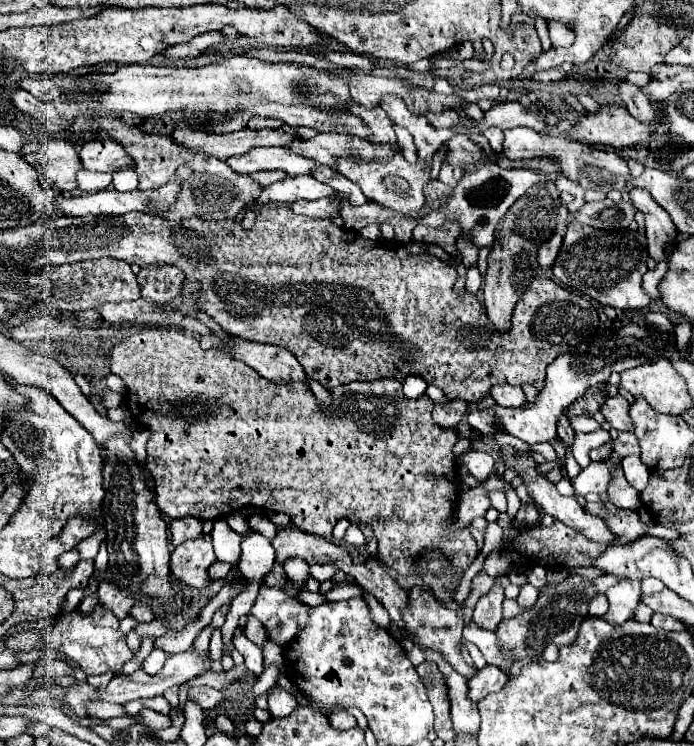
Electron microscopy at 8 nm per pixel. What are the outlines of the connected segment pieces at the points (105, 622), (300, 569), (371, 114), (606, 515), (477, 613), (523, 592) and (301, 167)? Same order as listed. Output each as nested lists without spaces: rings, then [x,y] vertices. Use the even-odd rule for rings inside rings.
[[[100,603],[88,615],[78,609],[62,613],[44,635],[44,653],[68,655],[86,675],[100,675],[108,671],[118,675],[122,673],[122,665],[134,659],[134,651],[126,645],[126,635],[118,629],[118,619],[114,619],[112,611],[106,611]]]
[[[286,559],[284,563],[284,571],[286,571],[286,577],[288,577],[288,585],[284,587],[284,591],[288,595],[296,595],[300,587],[304,587],[306,583],[306,577],[310,573],[310,565],[304,561],[304,559]]]
[[[350,107],[350,109],[340,109],[340,111],[348,111],[348,113],[358,115],[364,121],[364,125],[370,127],[370,131],[372,131],[372,135],[368,137],[370,143],[390,143],[396,147],[396,135],[394,135],[392,123],[382,109],[366,111],[364,107]]]
[[[590,501],[586,503],[586,511],[600,515],[606,525],[620,537],[622,545],[636,541],[644,531],[648,531],[650,525],[644,525],[638,519],[636,511],[626,511],[626,509],[616,509],[612,503],[600,503],[600,501]]]
[[[496,585],[488,595],[484,595],[478,601],[472,619],[482,629],[494,631],[502,619],[502,601],[504,601],[504,589],[502,589],[502,585]]]
[[[526,583],[526,585],[520,589],[520,595],[518,595],[516,601],[518,601],[522,607],[530,609],[530,607],[536,603],[536,599],[538,599],[538,589],[532,587],[530,583]]]
[[[252,147],[242,155],[228,157],[226,163],[234,171],[248,175],[262,169],[282,169],[288,175],[298,175],[298,173],[310,175],[310,169],[314,167],[314,161],[296,155],[288,147]]]

